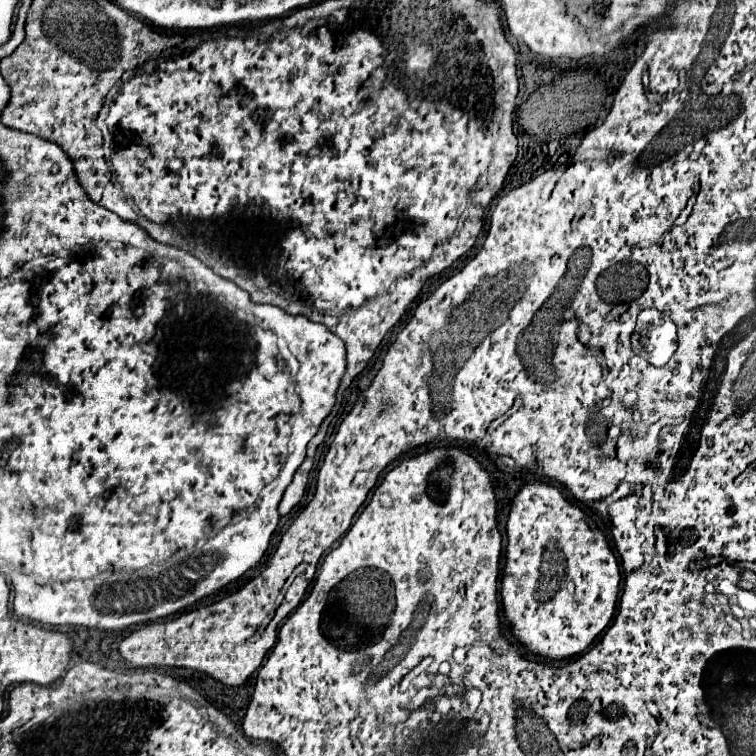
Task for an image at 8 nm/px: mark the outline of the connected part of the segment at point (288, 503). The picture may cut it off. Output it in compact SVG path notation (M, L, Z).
M294 476L294 480L290 482L290 486L286 488L286 492L282 496L282 502L280 502L280 508L278 508L280 516L286 516L300 502L300 498L304 494L306 480L308 480L308 476Z

